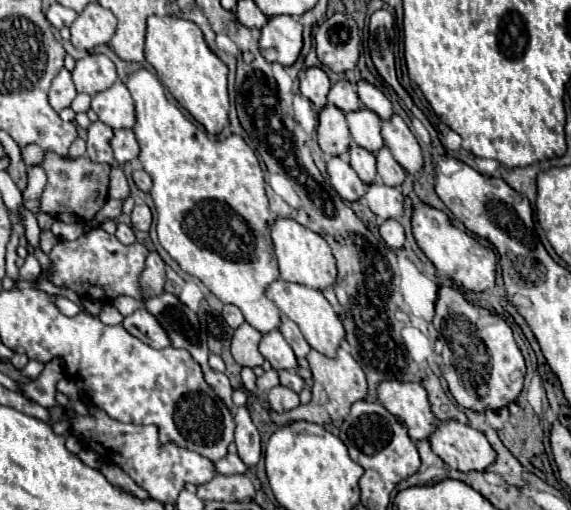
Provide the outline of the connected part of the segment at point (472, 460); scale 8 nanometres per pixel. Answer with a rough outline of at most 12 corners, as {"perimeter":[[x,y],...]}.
{"perimeter":[[438,421],[432,451],[452,469],[496,461],[488,439],[458,421]]}

